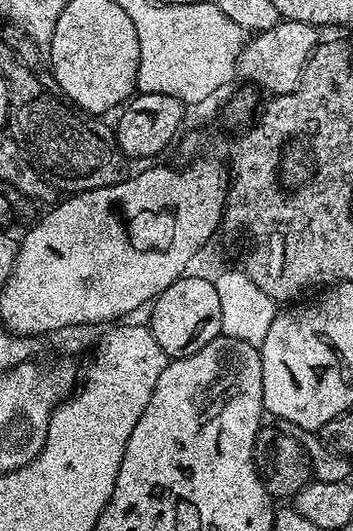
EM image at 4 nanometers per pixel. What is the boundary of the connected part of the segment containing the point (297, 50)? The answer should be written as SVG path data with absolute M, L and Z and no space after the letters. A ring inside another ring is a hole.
M281 20L276 23L274 28L269 30L261 30L255 36L249 37L244 44L244 50L240 54L238 63L238 74L242 79L249 78L252 82L257 82L264 90L269 90L269 95L289 94L296 90L296 85L300 83L300 74L304 71L304 64L311 56L313 50L318 45L317 27L310 24L302 24L301 22L290 22Z

